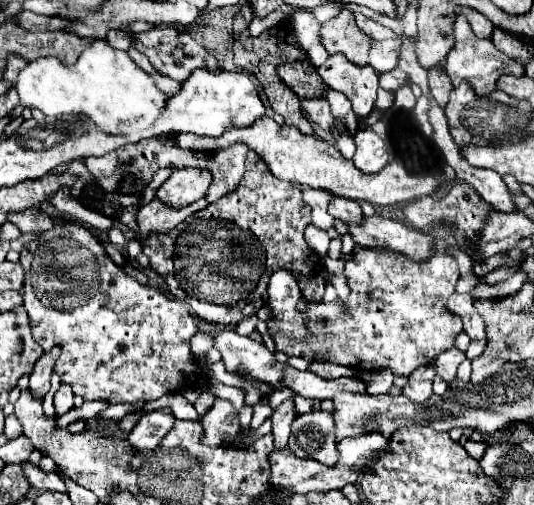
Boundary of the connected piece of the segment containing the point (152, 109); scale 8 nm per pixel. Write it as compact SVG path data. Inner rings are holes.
M94 39L70 67L58 57L30 61L20 73L16 91L20 103L28 109L40 109L50 119L64 115L86 117L106 135L134 135L148 129L172 97L160 91L156 79L140 69L126 51L110 47L106 39Z

